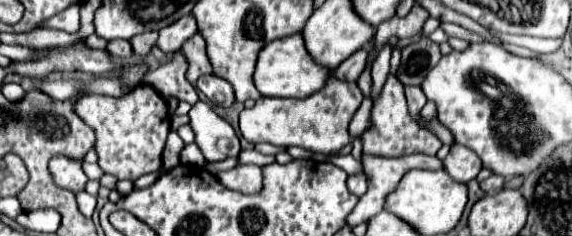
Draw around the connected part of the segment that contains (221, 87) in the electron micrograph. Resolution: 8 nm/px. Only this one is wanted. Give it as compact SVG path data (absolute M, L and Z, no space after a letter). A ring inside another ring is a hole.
M201 76L197 80L197 88L213 102L213 104L223 104L223 106L231 106L233 104L233 90L229 86L229 82L217 78L217 76ZM217 94L223 94L223 102L217 100Z

